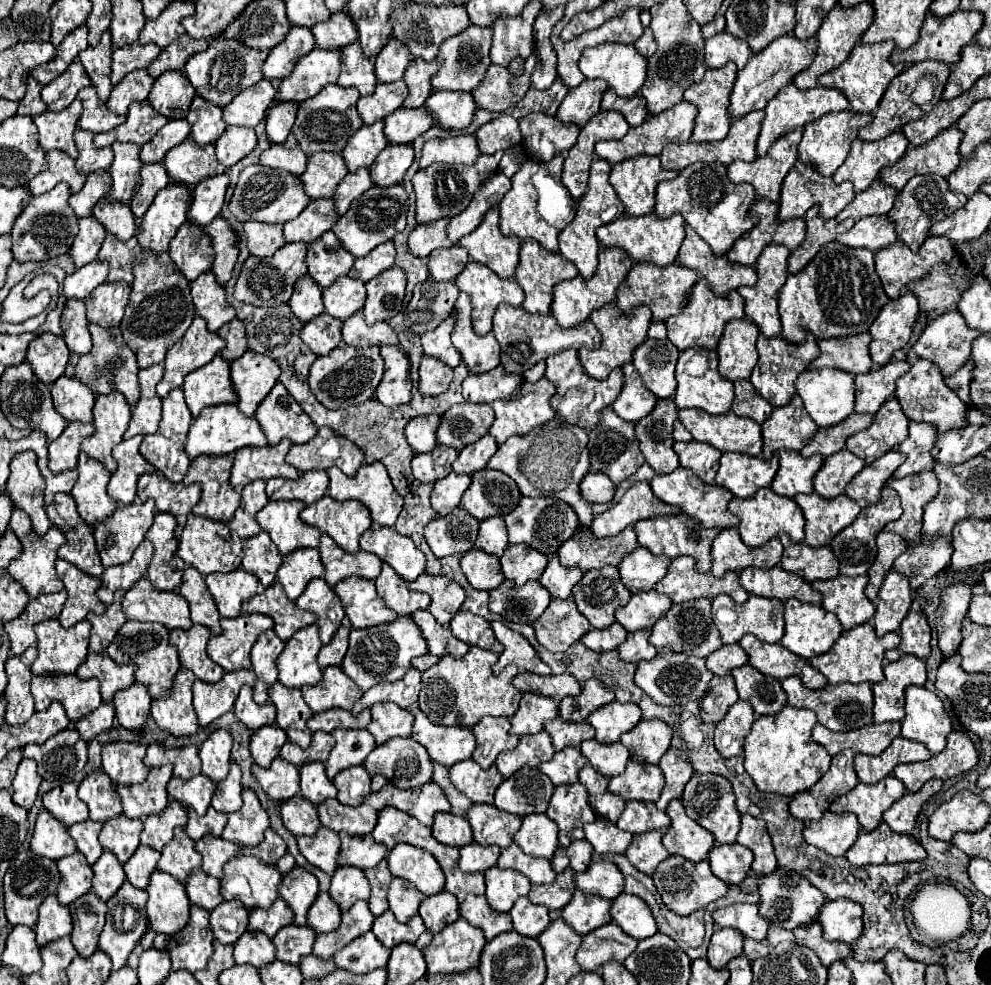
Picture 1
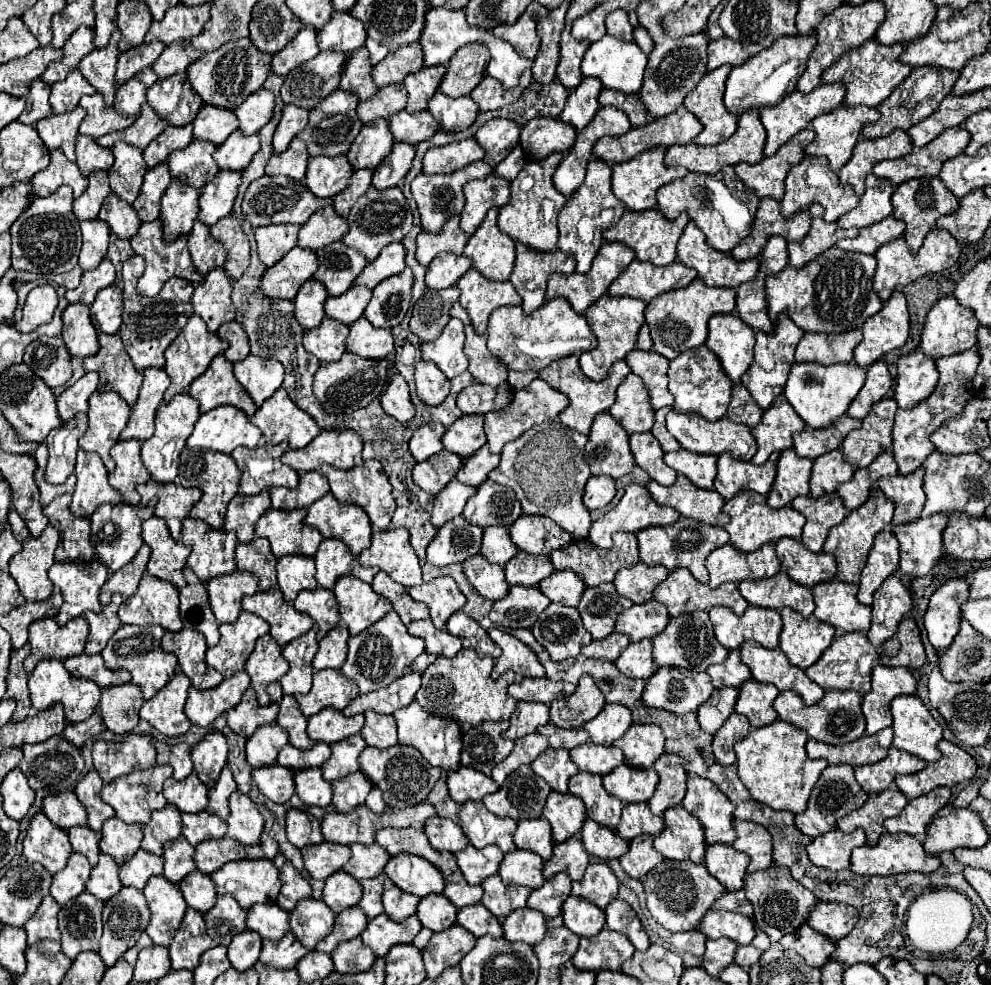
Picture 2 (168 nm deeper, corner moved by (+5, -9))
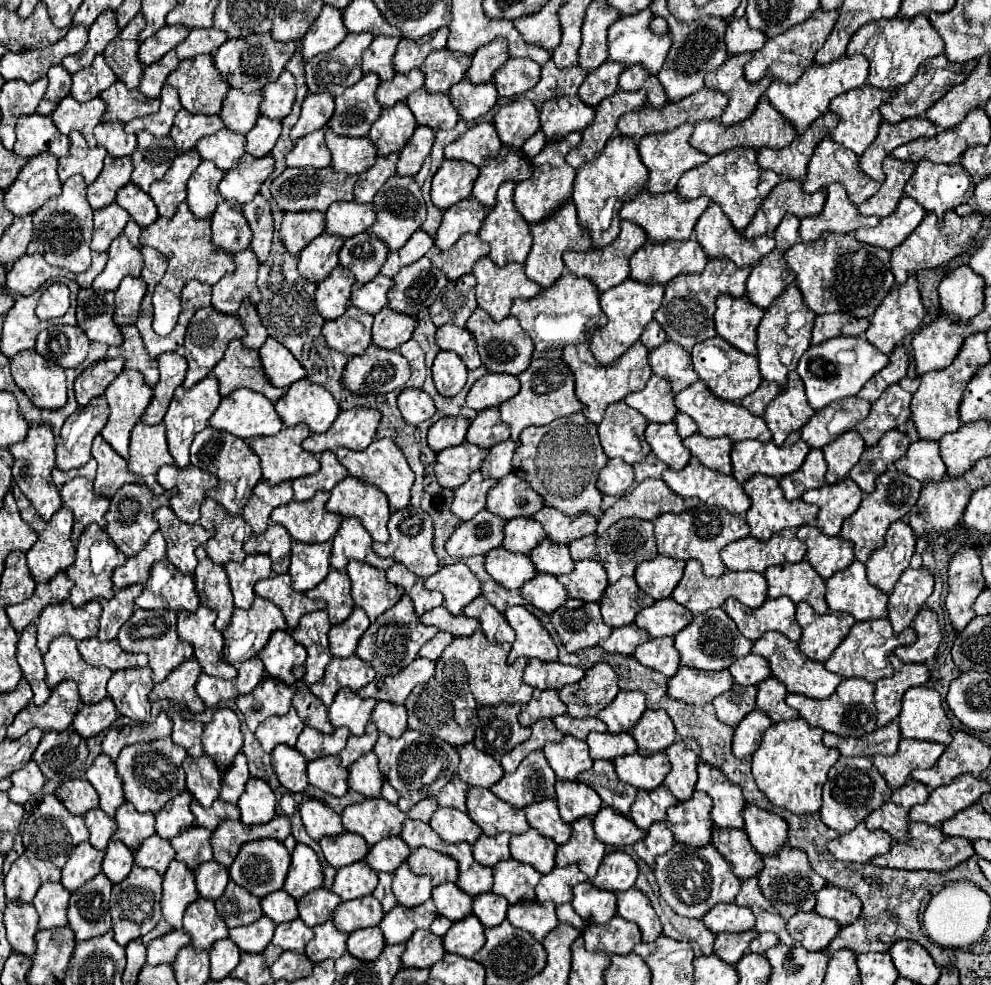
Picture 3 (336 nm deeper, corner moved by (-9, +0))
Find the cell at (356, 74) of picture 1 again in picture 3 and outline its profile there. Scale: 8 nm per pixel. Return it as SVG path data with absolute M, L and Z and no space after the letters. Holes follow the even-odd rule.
M375 37L373 43L367 47L367 51L363 53L363 73L373 71L379 75L381 81L387 81L395 75L393 69L393 55L397 51L399 45L399 37Z

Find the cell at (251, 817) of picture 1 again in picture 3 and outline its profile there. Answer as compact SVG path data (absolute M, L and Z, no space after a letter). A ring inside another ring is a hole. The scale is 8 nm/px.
M251 777L237 805L241 809L241 823L245 825L267 823L275 817L275 795L263 779Z

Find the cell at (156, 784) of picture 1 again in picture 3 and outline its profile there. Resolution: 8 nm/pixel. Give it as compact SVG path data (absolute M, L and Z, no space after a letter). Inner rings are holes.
M171 737L139 743L139 745L127 745L119 757L115 759L117 771L123 779L123 795L125 801L133 803L137 811L149 811L157 813L169 799L185 791L185 773L183 773L183 759L187 757L187 751L181 745L175 745Z

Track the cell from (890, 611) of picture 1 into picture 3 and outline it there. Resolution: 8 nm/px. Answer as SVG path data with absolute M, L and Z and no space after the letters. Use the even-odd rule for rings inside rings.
M925 567L905 569L889 595L889 621L895 633L911 625L927 597L933 593L933 573Z

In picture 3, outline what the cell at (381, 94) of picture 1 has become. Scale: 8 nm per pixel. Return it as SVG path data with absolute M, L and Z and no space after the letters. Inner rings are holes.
M415 69L409 73L397 73L391 81L383 81L377 89L377 99L383 107L393 107L397 101L405 101L413 91L423 87L423 71Z

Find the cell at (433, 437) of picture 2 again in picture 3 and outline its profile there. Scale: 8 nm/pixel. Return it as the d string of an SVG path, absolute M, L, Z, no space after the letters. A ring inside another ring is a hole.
M443 417L431 425L427 433L429 447L439 453L441 449L461 445L465 441L469 429L469 421L465 417Z

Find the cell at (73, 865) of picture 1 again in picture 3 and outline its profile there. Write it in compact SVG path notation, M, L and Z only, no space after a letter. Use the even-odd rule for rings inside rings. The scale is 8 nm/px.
M81 843L73 849L67 865L63 867L61 885L67 891L79 889L85 881L93 879L101 871L101 861L105 851L97 851L91 843Z

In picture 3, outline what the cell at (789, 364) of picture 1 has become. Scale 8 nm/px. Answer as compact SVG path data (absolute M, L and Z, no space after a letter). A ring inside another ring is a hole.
M793 281L791 285L787 285L785 293L779 295L773 301L773 305L765 311L765 315L763 315L763 319L757 327L757 359L759 359L759 371L761 371L763 379L779 383L781 389L785 387L787 373L797 369L799 357L809 347L813 319L815 319L815 313L811 313L811 309L807 309L807 305L803 301L803 295L799 293L797 283ZM783 361L792 362L784 364Z

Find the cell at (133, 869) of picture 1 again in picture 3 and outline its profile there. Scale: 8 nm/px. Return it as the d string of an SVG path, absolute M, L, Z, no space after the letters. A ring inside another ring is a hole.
M159 835L149 837L143 845L135 851L135 863L145 869L155 869L157 873L165 873L169 863L175 859L175 849L171 843Z

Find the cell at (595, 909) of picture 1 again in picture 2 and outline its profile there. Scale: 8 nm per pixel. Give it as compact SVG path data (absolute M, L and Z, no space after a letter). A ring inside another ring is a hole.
M569 896L565 900L563 920L565 920L565 926L581 938L597 936L599 930L605 928L605 912L577 896Z

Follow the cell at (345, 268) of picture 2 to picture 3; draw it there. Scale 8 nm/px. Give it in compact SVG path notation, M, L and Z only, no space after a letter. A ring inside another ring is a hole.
M361 233L345 239L339 253L339 265L347 267L355 275L357 283L365 285L379 275L383 261L387 261L387 253L389 249L379 237Z

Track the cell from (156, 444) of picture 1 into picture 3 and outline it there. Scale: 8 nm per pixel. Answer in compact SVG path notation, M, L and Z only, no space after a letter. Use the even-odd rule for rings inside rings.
M213 373L209 377L205 377L203 381L199 381L197 385L193 385L193 389L177 387L177 391L173 395L173 401L169 405L169 411L167 411L165 419L163 419L163 423L167 425L169 451L171 451L175 463L179 467L187 467L189 465L189 447L193 443L193 437L207 427L207 421L213 415L213 411L219 407L219 403L221 403L219 381L217 381L217 377Z

